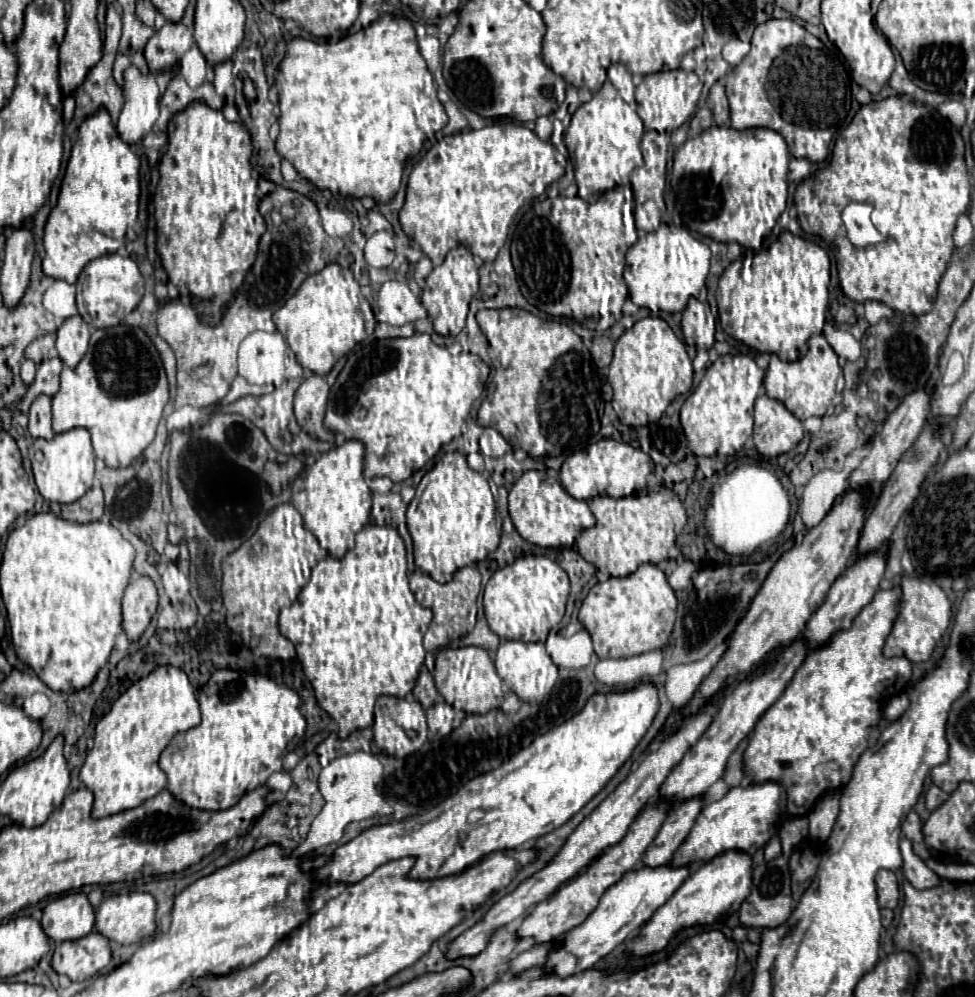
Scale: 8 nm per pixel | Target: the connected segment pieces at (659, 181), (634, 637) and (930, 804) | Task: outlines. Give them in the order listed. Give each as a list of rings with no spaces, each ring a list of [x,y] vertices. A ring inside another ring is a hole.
[[[645,129],[641,151],[643,151],[644,165],[637,167],[631,173],[631,189],[635,199],[635,225],[641,231],[653,231],[661,223],[662,213],[666,209],[664,189],[666,181],[666,166],[669,159],[671,133],[659,133],[655,129]]]
[[[645,563],[627,577],[611,577],[605,583],[591,587],[579,609],[579,621],[589,631],[595,653],[601,659],[623,659],[661,649],[671,635],[675,609],[677,599],[667,583],[665,573],[651,563]]]
[[[931,785],[929,791],[927,791],[927,795],[925,795],[925,799],[927,799],[927,801],[925,801],[925,803],[927,803],[927,809],[929,809],[929,811],[937,809],[937,807],[942,805],[948,798],[949,795],[939,789],[937,785]]]

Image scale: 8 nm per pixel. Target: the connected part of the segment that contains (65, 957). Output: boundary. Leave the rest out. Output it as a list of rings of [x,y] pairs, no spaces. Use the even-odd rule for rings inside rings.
[[[97,931],[75,941],[55,943],[53,969],[71,981],[87,981],[95,977],[111,961],[109,939]]]

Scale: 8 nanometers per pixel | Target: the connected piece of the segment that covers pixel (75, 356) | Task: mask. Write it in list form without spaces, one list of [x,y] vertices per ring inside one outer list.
[[[79,315],[65,319],[57,329],[57,353],[67,367],[75,367],[81,361],[87,351],[87,343],[89,327]]]

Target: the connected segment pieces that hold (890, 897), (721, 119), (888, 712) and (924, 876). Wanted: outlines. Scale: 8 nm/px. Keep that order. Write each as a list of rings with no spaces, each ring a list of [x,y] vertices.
[[[879,871],[877,873],[877,893],[879,893],[879,907],[895,909],[899,903],[899,883],[893,871]]]
[[[715,83],[711,87],[711,93],[707,97],[707,107],[713,113],[713,119],[717,125],[727,125],[729,123],[729,103],[725,97],[725,87],[721,83]]]
[[[901,693],[893,699],[889,699],[889,703],[883,707],[883,717],[889,721],[895,721],[907,711],[907,707],[909,707],[909,697],[905,693]]]
[[[901,839],[901,855],[903,855],[903,877],[915,887],[915,889],[931,889],[933,885],[939,885],[941,879],[937,873],[933,873],[913,851],[913,843],[909,839]]]

